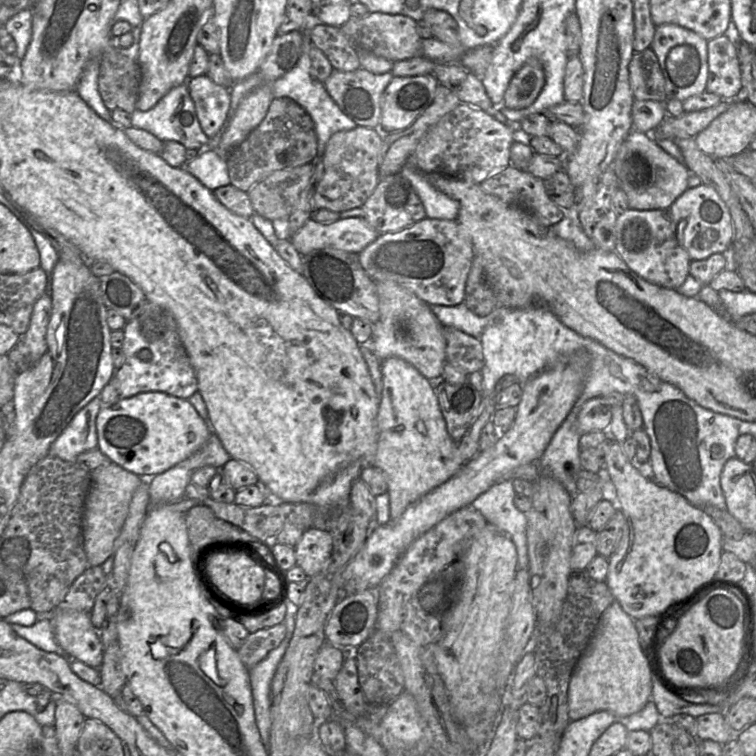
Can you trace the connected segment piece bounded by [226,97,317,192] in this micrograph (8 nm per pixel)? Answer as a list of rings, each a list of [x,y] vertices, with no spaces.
[[[275,98],[262,122],[226,156],[230,184],[248,192],[273,172],[314,162],[316,155],[317,137],[311,117],[294,100]]]

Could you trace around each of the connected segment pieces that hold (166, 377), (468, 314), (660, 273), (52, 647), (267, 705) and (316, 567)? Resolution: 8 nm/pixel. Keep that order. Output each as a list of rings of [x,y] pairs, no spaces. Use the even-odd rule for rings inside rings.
[[[146,301],[140,313],[126,322],[123,332],[125,361],[114,374],[120,398],[158,391],[188,399],[198,391],[195,371],[180,339],[175,319],[167,309]],[[142,350],[150,351],[148,360],[139,358]]]
[[[464,302],[456,306],[442,306],[442,305],[430,305],[432,312],[436,318],[443,324],[444,327],[451,327],[458,329],[473,337],[479,338],[488,325],[496,323],[496,321],[502,321],[499,319],[493,320],[493,311],[487,316],[478,316],[470,311]]]
[[[628,209],[616,220],[616,252],[638,276],[658,286],[678,289],[689,275],[691,259],[677,238],[677,227],[667,210]]]
[[[43,617],[31,626],[23,626],[17,623],[10,625],[19,636],[38,648],[46,652],[56,653],[68,660],[71,659],[66,651],[57,643],[49,617]]]
[[[288,602],[284,624],[286,634],[279,646],[249,669],[255,721],[263,744],[268,746],[271,732],[271,683],[295,629],[299,605]]]
[[[315,527],[305,530],[294,547],[296,565],[311,578],[326,567],[333,549],[332,536],[328,531]]]

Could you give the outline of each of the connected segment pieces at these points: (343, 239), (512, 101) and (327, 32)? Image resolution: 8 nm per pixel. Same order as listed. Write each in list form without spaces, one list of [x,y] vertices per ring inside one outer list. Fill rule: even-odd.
[[[363,217],[340,218],[333,223],[310,218],[290,241],[301,256],[327,247],[359,254],[379,235]]]
[[[535,58],[529,59],[512,77],[501,106],[516,110],[529,107],[544,84],[545,74],[541,62]]]
[[[316,24],[309,34],[311,42],[325,54],[334,70],[350,72],[360,68],[358,48],[340,27]]]

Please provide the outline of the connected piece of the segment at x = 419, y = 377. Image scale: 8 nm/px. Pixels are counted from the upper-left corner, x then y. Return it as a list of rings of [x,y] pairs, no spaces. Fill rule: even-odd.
[[[398,357],[381,361],[382,392],[377,413],[378,441],[372,466],[379,468],[387,479],[390,520],[398,519],[407,507],[453,477],[462,466],[455,462],[457,443],[452,440],[438,405],[433,382],[415,367]]]

